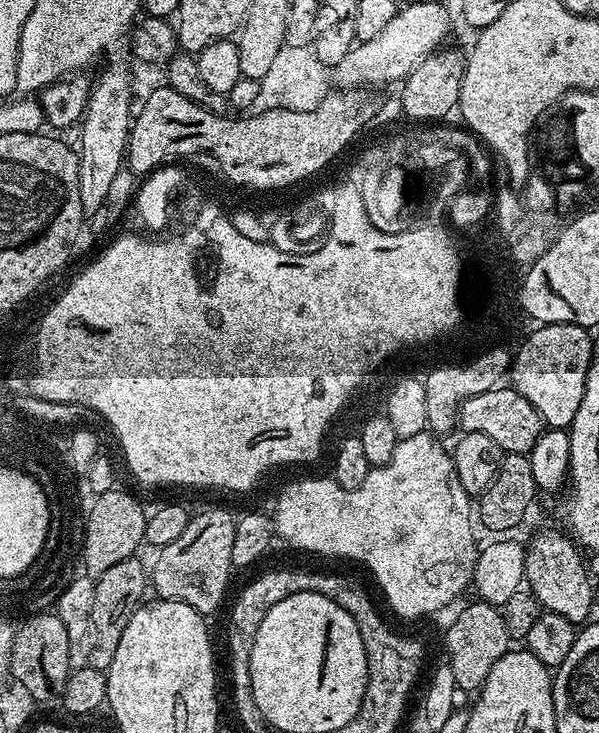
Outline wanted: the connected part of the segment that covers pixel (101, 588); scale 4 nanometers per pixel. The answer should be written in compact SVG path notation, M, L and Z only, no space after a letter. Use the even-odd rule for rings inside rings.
M133 558L118 562L118 566L110 566L110 570L95 577L95 582L92 607L93 638L92 648L88 652L88 667L107 670L110 662L114 662L114 650L118 650L118 642L122 638L122 630L126 630L126 622L130 622L130 618L145 599L144 587L149 587L150 576L146 571L146 564L144 568L140 558Z

